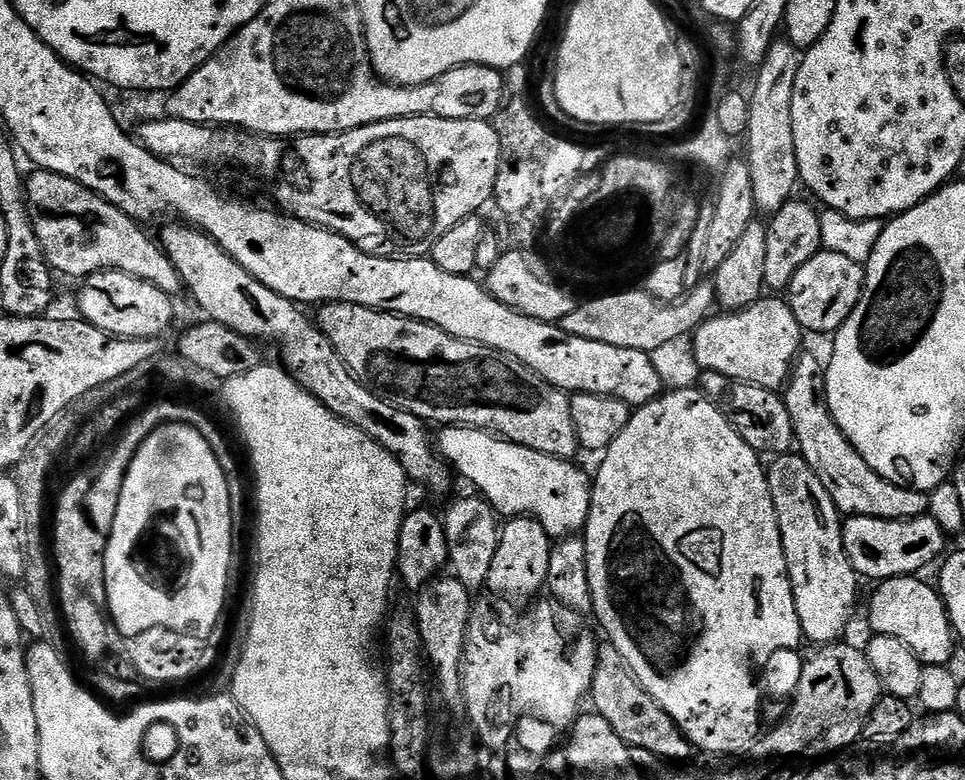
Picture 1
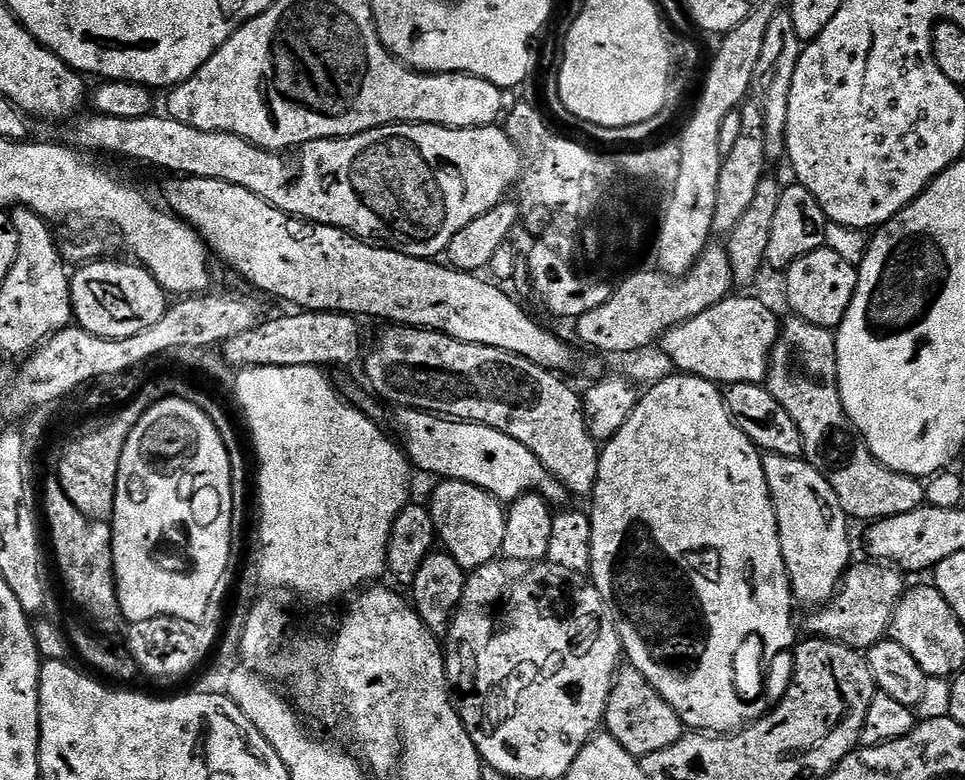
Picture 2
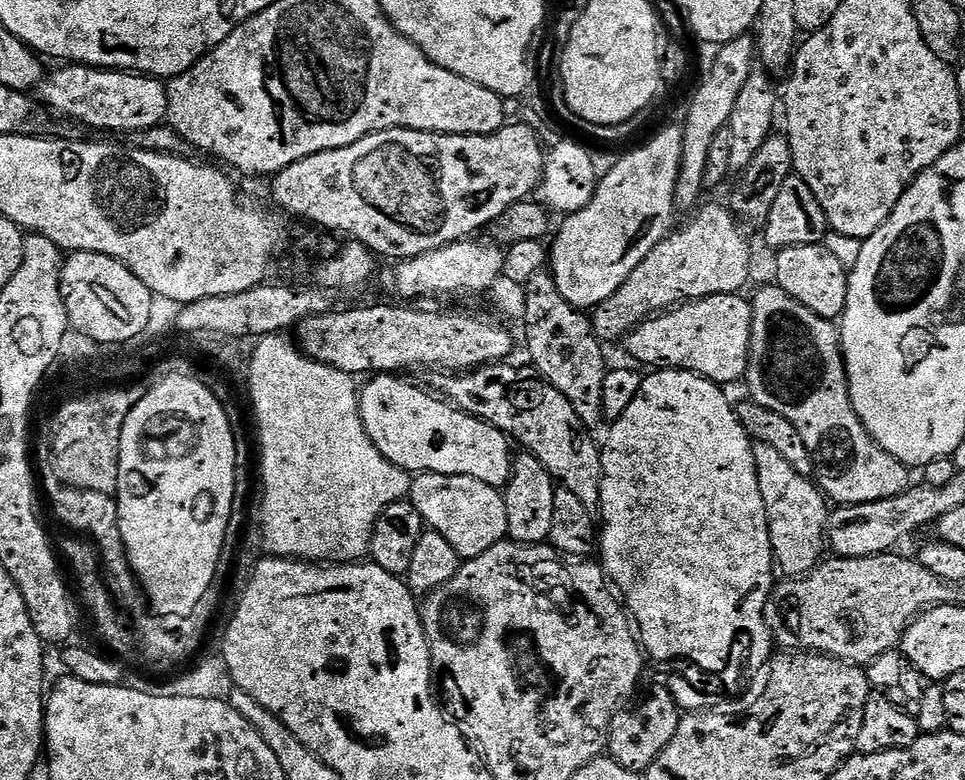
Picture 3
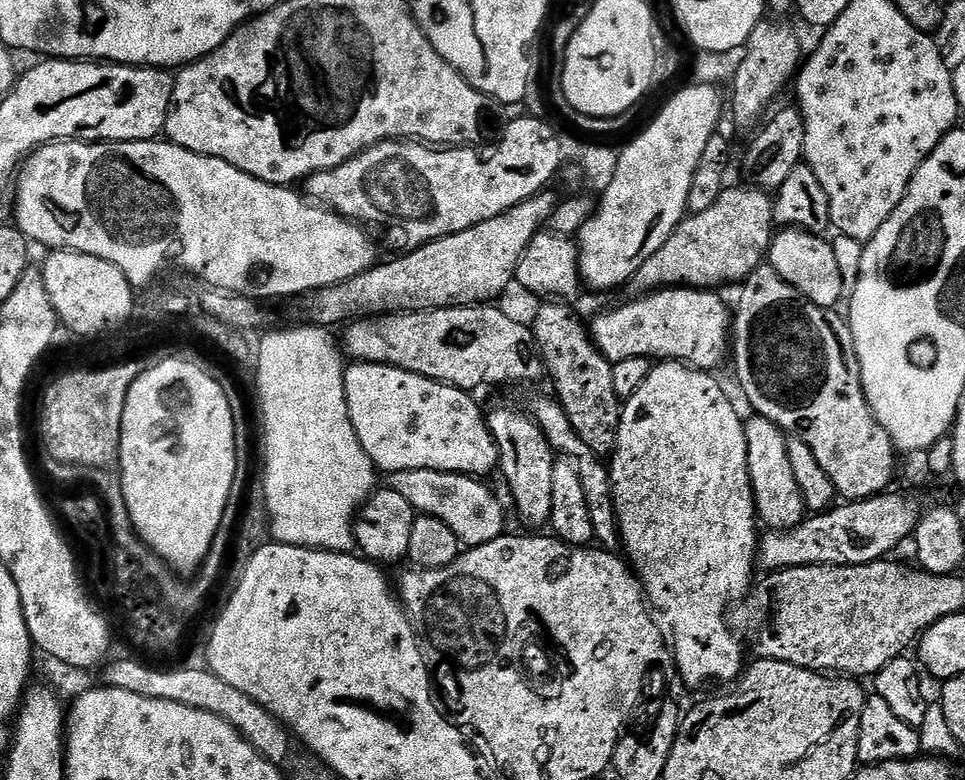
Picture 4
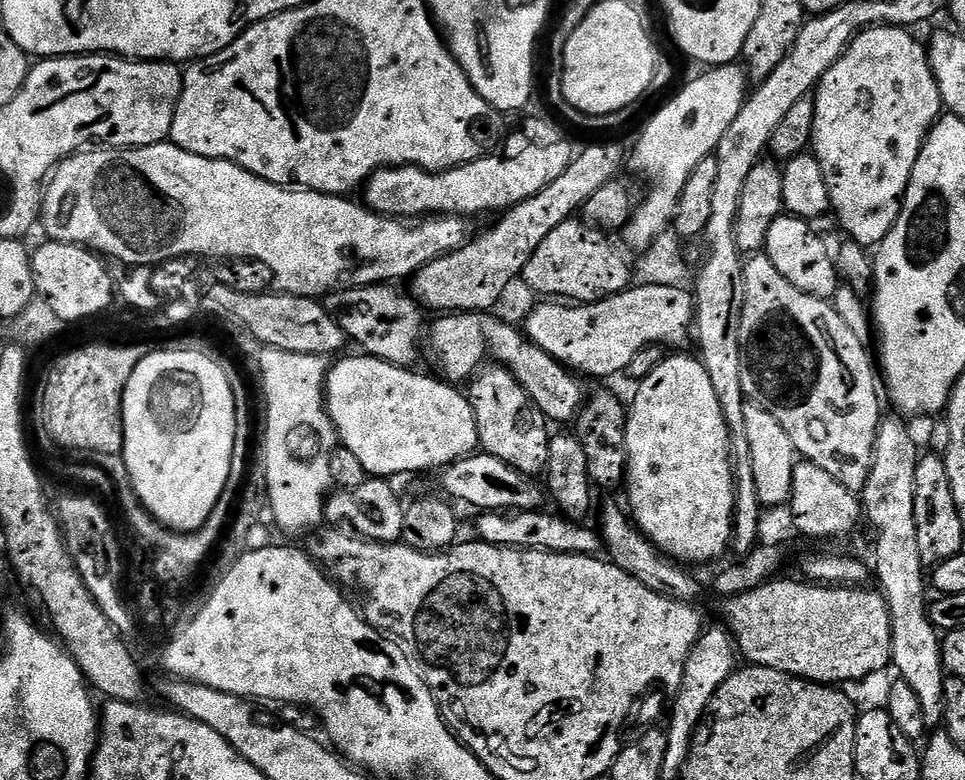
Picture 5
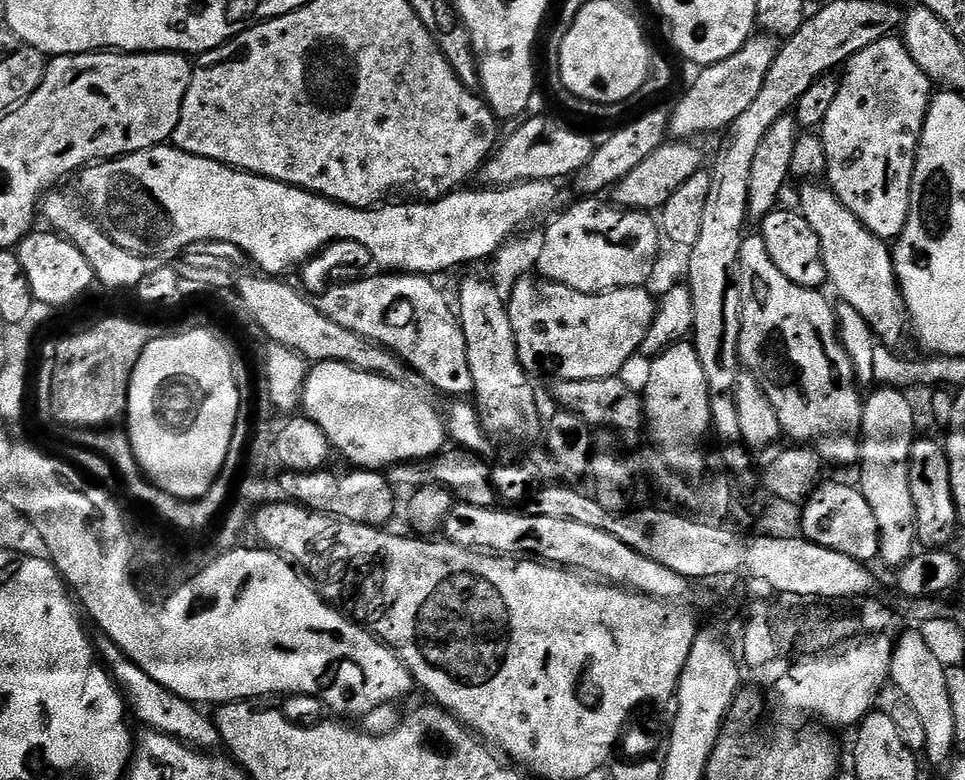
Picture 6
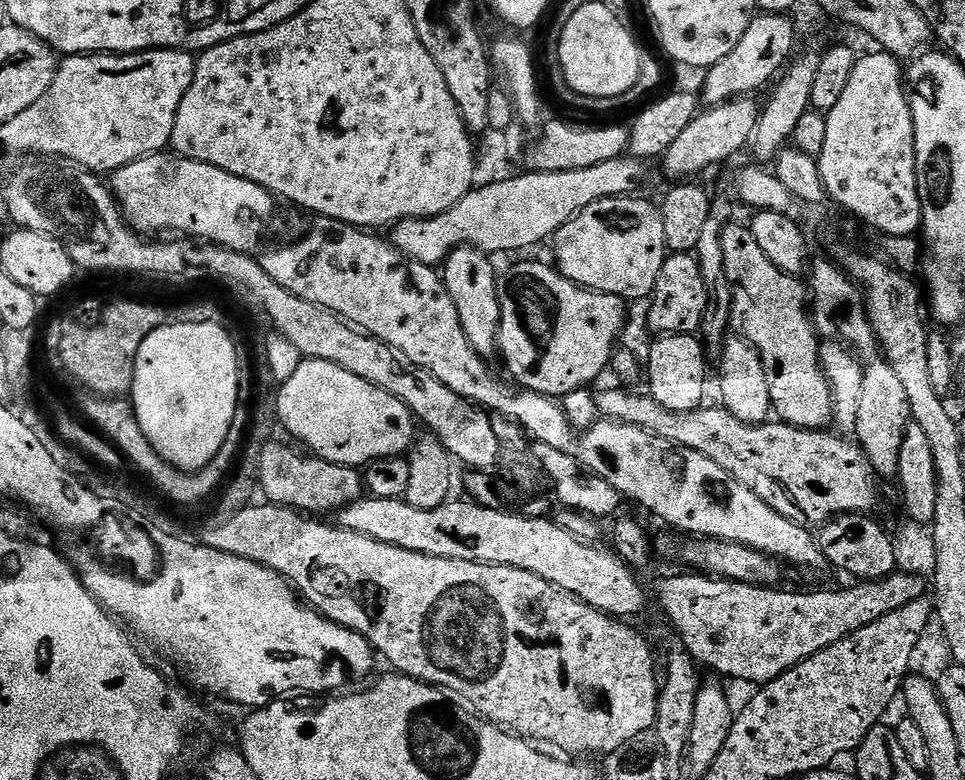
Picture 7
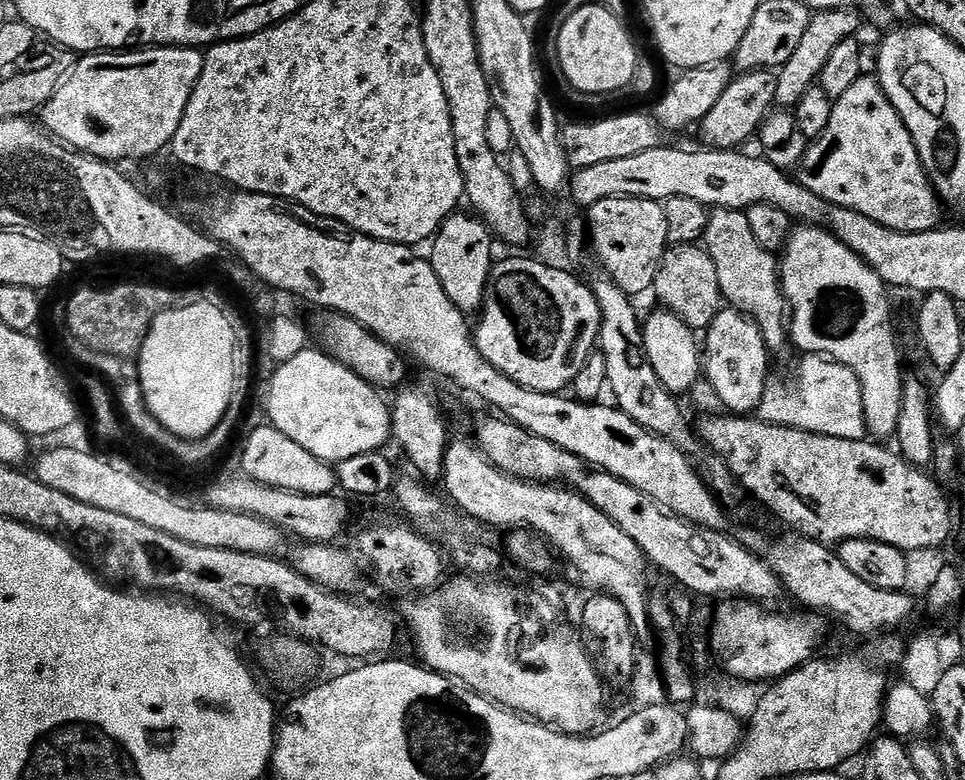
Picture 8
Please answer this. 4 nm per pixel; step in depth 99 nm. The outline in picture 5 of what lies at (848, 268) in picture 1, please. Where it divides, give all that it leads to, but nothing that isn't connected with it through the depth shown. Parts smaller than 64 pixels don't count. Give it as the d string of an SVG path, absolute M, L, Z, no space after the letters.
M782 214L770 226L763 251L774 270L778 270L790 286L819 300L831 301L841 286L842 277L836 268L833 249L828 249L827 242L812 228L815 227L809 221Z

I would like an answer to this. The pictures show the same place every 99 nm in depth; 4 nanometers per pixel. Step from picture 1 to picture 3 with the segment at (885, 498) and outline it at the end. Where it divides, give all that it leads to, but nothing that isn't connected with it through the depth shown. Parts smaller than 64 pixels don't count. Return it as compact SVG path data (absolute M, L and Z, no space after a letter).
M769 286L760 288L756 297L751 297L752 341L748 351L748 371L746 373L747 395L766 410L781 412L798 430L806 450L812 455L815 479L829 501L837 505L878 502L902 494L910 486L909 465L898 462L878 446L878 442L864 429L864 424L852 405L848 371L844 365L844 347L840 344L840 329L835 323L802 306L786 290Z

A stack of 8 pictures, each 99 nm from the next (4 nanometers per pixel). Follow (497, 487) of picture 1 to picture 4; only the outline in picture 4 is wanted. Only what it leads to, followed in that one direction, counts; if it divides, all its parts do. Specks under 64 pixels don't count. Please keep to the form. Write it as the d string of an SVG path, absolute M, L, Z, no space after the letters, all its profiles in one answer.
M352 362L344 369L344 389L346 390L346 402L350 410L350 422L354 426L354 430L358 434L358 442L362 442L362 450L366 450L366 454L372 463L376 465L381 473L389 474L396 471L406 470L432 470L440 472L463 473L466 476L475 478L484 478L487 472L495 473L497 471L500 455L498 454L498 446L494 442L494 438L488 429L488 421L485 413L480 413L480 408L471 400L469 393L462 388L455 388L449 384L443 384L437 380L431 380L425 376L419 376L413 372L407 372L401 368L392 368L389 364L361 364Z

